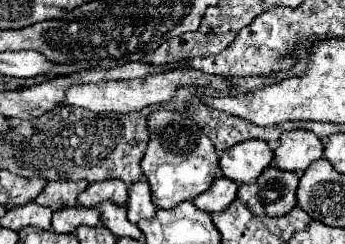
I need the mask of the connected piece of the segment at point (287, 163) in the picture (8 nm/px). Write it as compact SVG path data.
M306 129L288 131L280 137L280 147L274 151L274 165L284 171L304 173L314 161L322 159L322 141Z

